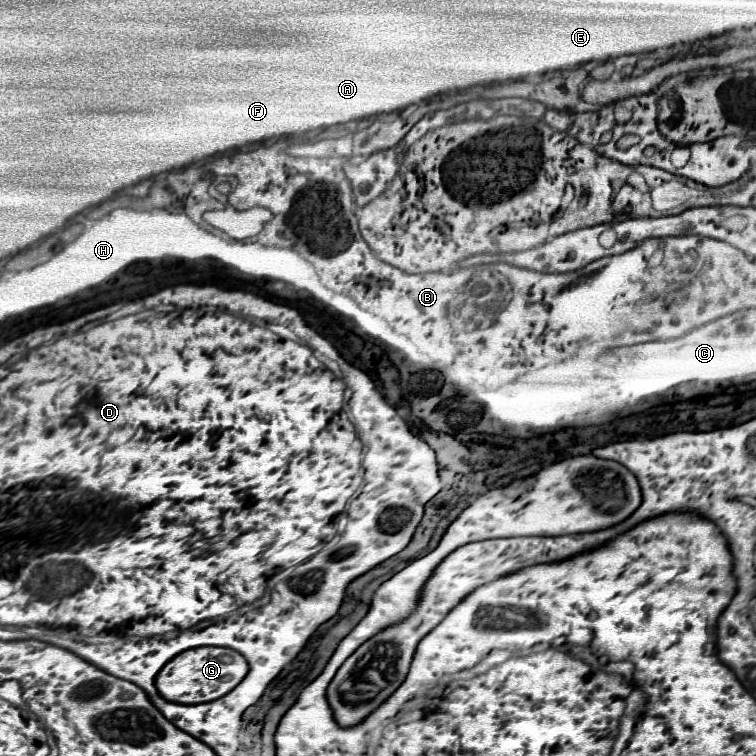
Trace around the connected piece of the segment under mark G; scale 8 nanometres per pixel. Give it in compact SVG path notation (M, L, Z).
M196 647L168 661L156 677L156 687L164 699L174 703L208 703L230 693L246 677L246 673L248 663L238 651L226 647Z

